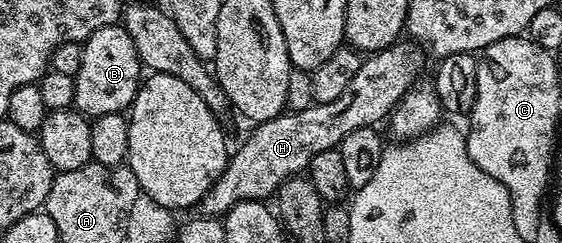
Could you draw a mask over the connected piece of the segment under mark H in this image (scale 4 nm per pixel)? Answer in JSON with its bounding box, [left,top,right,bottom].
[202,44,423,216]

